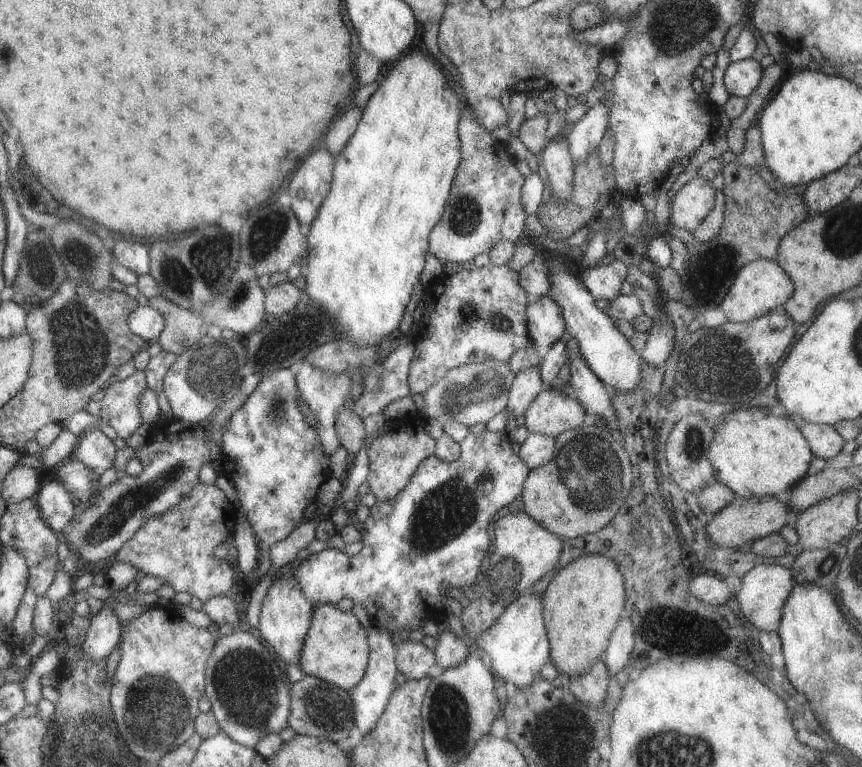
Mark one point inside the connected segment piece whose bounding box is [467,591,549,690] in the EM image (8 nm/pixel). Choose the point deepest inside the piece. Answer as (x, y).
(517, 643)

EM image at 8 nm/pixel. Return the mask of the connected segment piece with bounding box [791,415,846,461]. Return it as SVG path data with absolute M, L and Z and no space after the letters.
M792 415L791 419L808 441L815 456L827 461L828 458L836 456L842 450L846 441L833 425L809 423L801 419L800 415Z

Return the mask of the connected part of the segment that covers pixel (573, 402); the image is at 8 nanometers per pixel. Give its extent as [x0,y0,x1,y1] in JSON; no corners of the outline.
[524,388,586,439]

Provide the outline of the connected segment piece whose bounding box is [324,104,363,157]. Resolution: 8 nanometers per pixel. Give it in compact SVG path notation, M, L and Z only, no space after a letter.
M353 104L353 107L348 112L344 112L342 116L338 116L338 120L332 122L332 126L328 128L326 138L324 138L326 148L328 148L328 152L332 156L338 156L340 150L346 146L346 142L350 140L350 136L356 131L362 114L362 109Z

